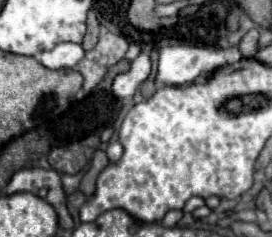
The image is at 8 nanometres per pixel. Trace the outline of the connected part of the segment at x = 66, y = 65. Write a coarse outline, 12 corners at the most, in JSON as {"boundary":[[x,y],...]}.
{"boundary":[[78,43],[38,55],[48,69],[70,69],[84,57]]}

